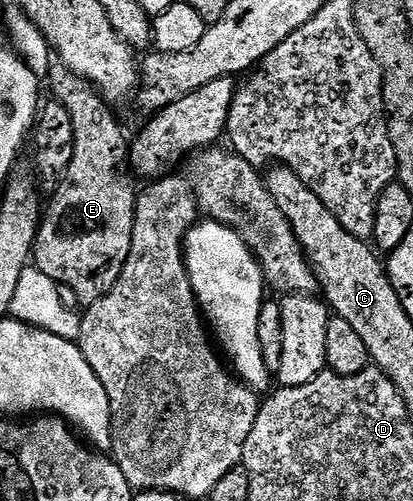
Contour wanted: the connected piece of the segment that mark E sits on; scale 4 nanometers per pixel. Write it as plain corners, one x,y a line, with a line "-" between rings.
56,54
50,56
50,68
47,69
45,82
50,82
53,102
64,105
72,116
72,161
66,174
53,188
54,196
48,199
44,214
38,225
38,236
32,252
33,266
40,269
52,281
67,287
71,296
79,299
82,305
100,301
116,285
124,265
128,261
128,253
132,249
134,222
136,221
136,205
139,192
134,191
135,180
121,171
128,163
128,138
122,132
118,119
114,116
115,108
107,103
101,91
88,82
80,73
74,73

